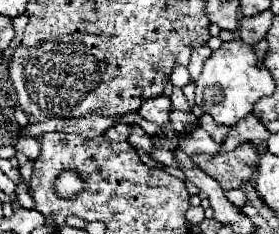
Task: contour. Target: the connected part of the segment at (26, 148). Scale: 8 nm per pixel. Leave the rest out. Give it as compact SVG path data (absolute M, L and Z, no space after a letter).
M19 137L17 151L21 151L23 155L27 155L31 161L35 161L41 155L41 145L37 138Z

